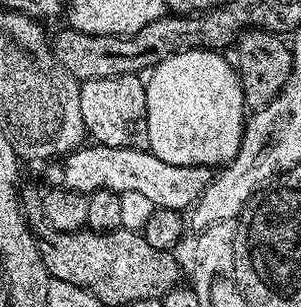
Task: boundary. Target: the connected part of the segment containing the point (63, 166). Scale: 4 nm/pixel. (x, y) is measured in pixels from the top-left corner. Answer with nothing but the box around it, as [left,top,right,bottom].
[46,143,213,213]

